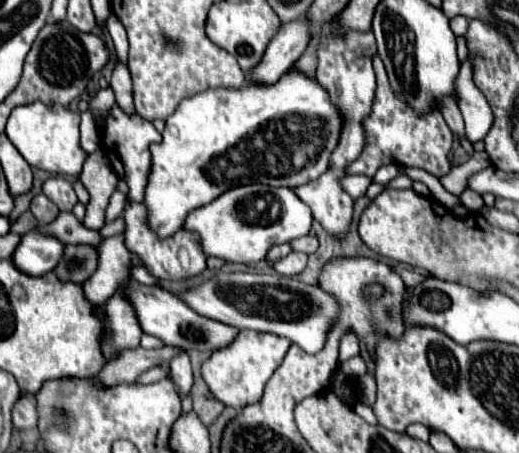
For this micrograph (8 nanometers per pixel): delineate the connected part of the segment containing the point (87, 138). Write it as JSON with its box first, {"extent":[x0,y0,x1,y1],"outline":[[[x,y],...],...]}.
{"extent":[81,109,99,153],"outline":[[[87,109],[81,113],[81,145],[83,149],[87,149],[87,153],[93,153],[95,149],[99,149],[99,129],[97,123],[93,119],[93,111]]]}

